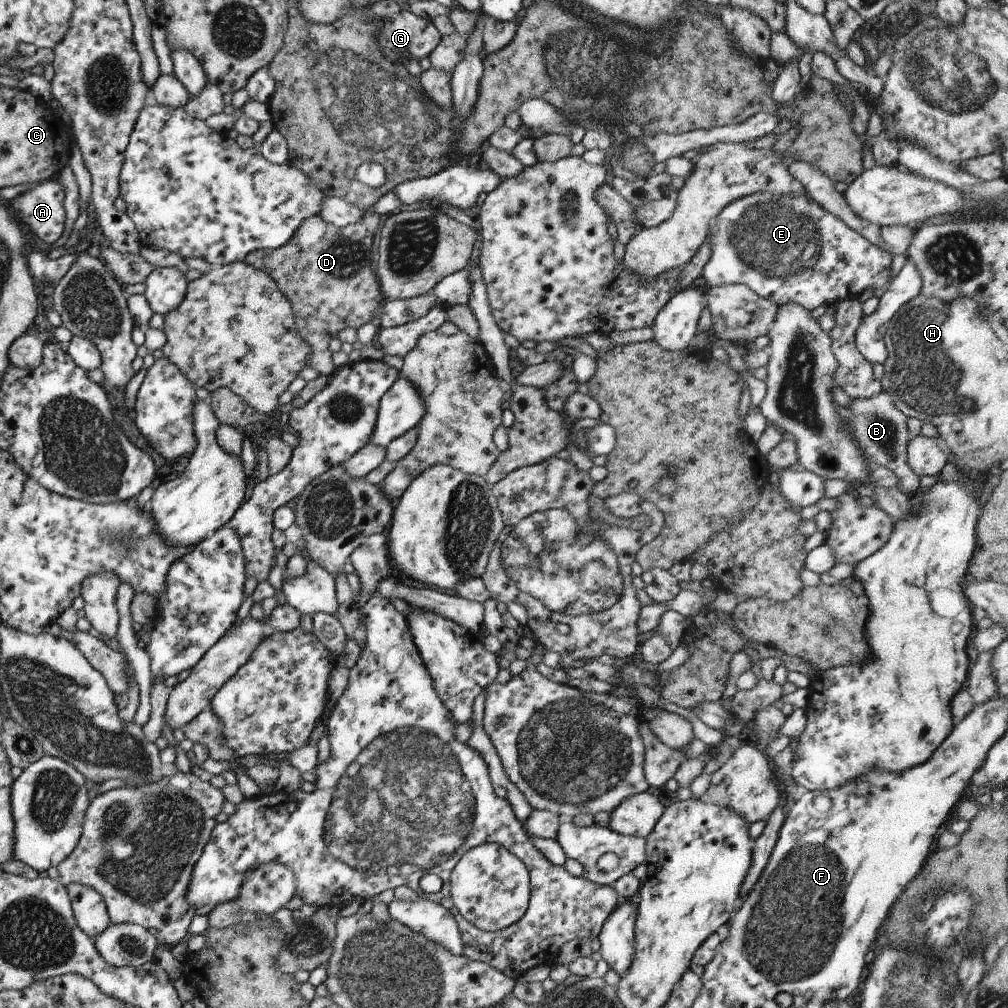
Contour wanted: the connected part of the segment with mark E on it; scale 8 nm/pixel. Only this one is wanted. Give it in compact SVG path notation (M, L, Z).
M805 192L796 197L755 193L734 200L709 221L707 239L711 250L700 276L709 286L741 283L777 306L793 301L811 311L820 304L857 298L863 289L875 288L880 292L889 280L890 254L868 243L835 215L825 212Z

